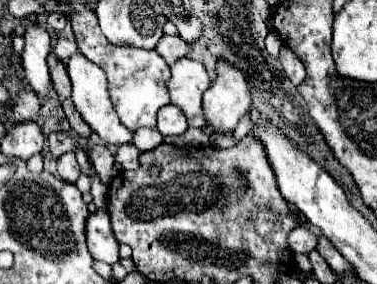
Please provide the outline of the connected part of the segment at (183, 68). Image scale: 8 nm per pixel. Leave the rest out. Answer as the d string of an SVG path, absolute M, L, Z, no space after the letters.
M184 58L172 64L172 78L168 80L172 104L184 110L188 124L196 128L208 126L202 112L202 94L208 90L210 80L202 62Z

